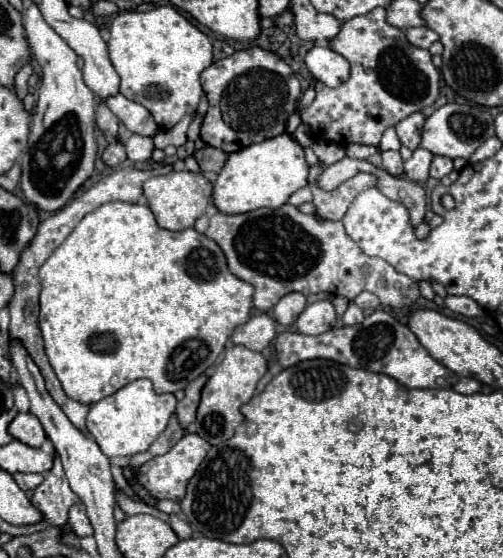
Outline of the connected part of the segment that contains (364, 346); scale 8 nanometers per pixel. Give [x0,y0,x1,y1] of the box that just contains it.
[275,311,481,395]

